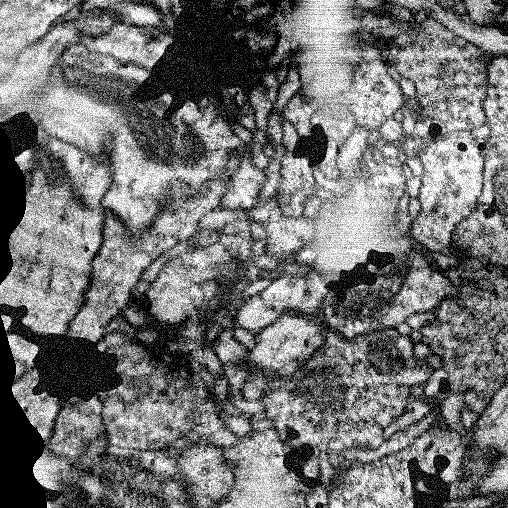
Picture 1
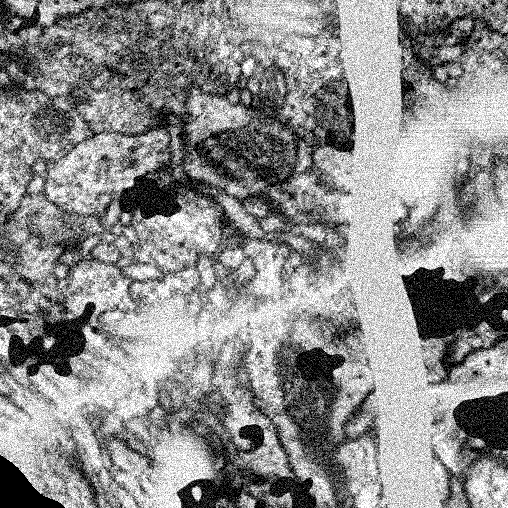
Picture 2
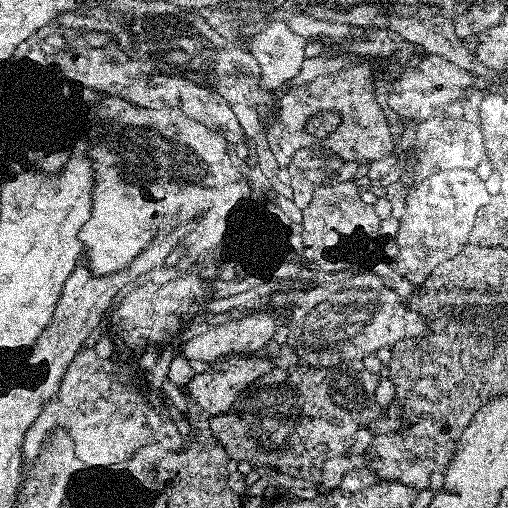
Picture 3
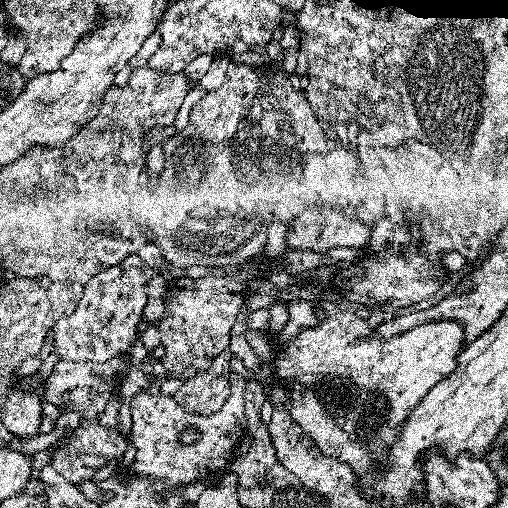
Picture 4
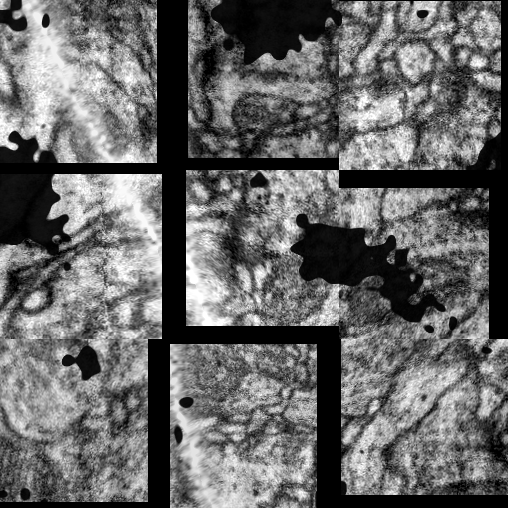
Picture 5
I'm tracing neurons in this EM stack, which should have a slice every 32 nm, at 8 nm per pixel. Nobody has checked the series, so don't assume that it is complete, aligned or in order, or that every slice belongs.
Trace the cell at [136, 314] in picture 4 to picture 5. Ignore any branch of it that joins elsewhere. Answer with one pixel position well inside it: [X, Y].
[348, 199]

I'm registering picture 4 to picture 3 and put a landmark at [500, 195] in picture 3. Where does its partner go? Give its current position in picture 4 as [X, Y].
[47, 328]

